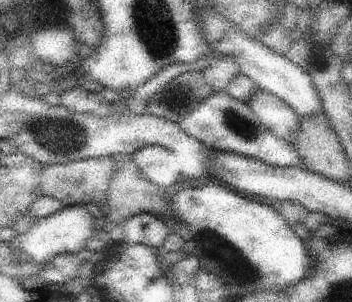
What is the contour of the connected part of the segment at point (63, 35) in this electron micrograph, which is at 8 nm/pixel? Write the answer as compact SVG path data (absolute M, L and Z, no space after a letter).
M54 26L54 28L46 28L42 34L34 32L32 34L32 44L34 44L36 56L44 64L62 66L62 64L70 62L70 58L74 54L79 54L81 45L76 38L78 36L74 36L72 30Z

